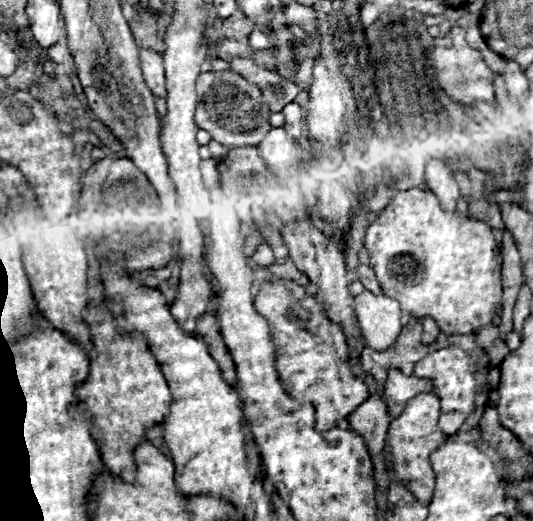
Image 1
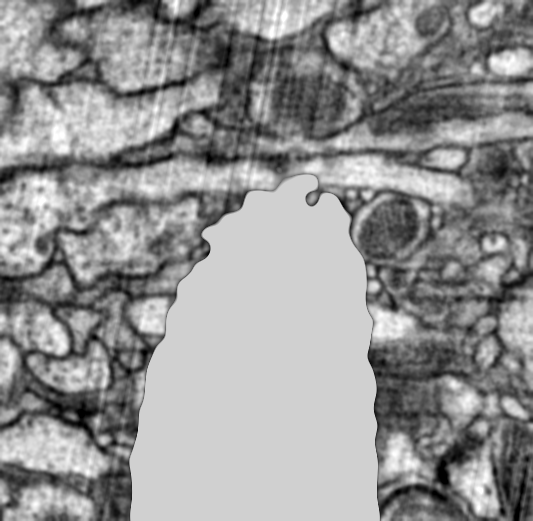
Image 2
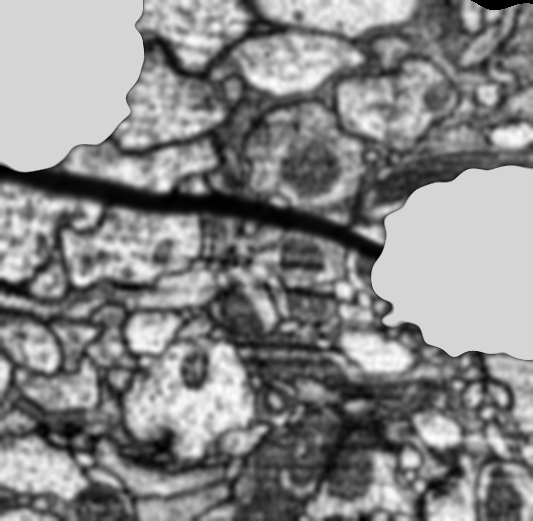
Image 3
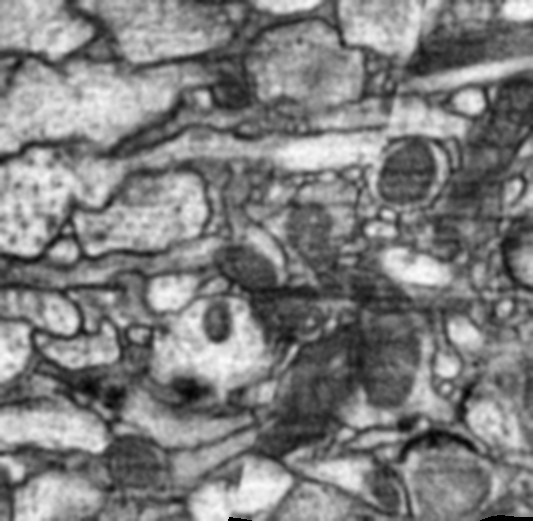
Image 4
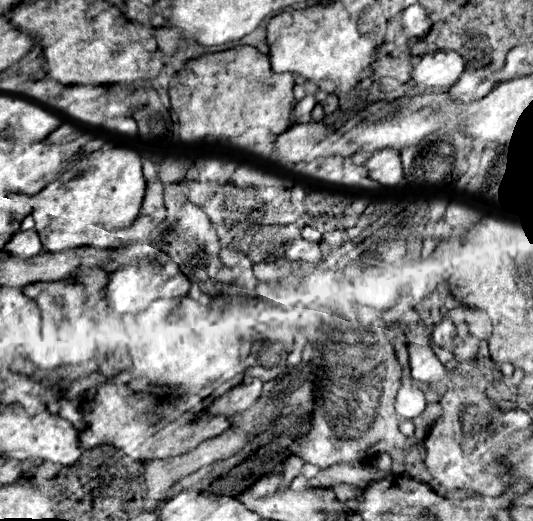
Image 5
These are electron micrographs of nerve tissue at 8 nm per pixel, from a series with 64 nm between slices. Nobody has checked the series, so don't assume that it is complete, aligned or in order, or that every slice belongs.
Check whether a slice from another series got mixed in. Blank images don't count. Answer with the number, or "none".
none

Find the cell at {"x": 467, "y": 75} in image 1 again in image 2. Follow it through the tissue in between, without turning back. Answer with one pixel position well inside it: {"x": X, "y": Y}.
{"x": 383, "y": 454}

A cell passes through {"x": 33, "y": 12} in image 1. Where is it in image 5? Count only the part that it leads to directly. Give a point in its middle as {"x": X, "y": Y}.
{"x": 441, "y": 69}

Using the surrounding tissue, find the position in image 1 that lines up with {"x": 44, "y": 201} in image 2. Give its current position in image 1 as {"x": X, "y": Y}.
{"x": 290, "y": 448}

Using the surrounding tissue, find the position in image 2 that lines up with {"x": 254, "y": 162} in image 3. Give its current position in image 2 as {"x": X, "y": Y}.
{"x": 252, "y": 97}

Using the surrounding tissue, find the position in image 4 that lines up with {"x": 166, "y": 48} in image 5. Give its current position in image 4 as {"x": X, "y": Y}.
{"x": 238, "y": 20}

